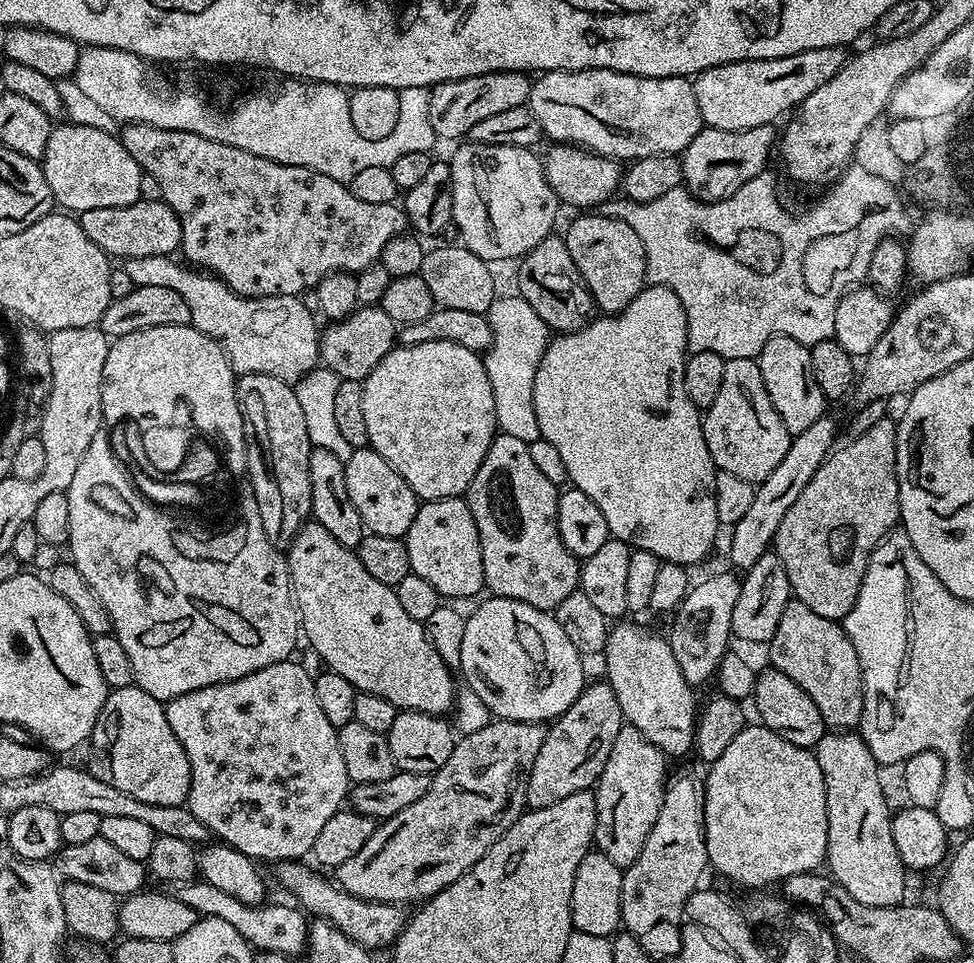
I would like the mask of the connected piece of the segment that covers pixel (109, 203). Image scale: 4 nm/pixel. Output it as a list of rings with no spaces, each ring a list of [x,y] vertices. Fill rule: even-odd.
[[[60,124],[53,127],[42,157],[46,182],[50,182],[53,201],[72,214],[130,206],[141,199],[139,180],[142,169],[115,135],[92,124]]]

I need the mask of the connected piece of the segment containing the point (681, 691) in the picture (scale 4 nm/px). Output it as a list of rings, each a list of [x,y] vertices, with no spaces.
[[[616,622],[611,625],[608,633],[608,641],[602,653],[602,661],[604,660],[604,668],[608,671],[606,682],[614,690],[614,694],[618,694],[618,706],[622,706],[622,714],[627,723],[633,724],[641,734],[650,742],[654,742],[654,746],[658,746],[658,750],[664,753],[665,757],[684,756],[693,751],[696,743],[696,721],[698,719],[698,704],[696,706],[696,696],[693,685],[686,682],[686,678],[682,678],[682,670],[678,670],[678,658],[674,658],[674,650],[670,650],[667,639],[663,635],[660,636],[656,632],[651,632],[648,628],[643,628],[640,624],[620,624],[624,622]]]

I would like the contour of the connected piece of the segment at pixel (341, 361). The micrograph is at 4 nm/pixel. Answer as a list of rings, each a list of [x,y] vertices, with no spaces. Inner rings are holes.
[[[379,306],[357,307],[345,320],[329,323],[327,327],[320,332],[320,364],[341,380],[363,382],[398,340],[398,325]]]

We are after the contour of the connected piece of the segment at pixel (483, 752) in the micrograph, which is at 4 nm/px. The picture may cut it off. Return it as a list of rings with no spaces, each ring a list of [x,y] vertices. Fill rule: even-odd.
[[[496,718],[482,726],[482,730],[474,730],[474,734],[461,735],[450,758],[446,758],[446,766],[431,773],[430,790],[426,790],[418,802],[406,806],[406,810],[398,810],[390,819],[377,823],[374,834],[366,838],[362,850],[335,868],[335,883],[363,900],[409,906],[428,900],[450,886],[450,882],[462,878],[462,874],[466,874],[466,870],[470,870],[474,862],[514,826],[519,816],[524,815],[528,775],[534,758],[538,758],[545,731],[544,724]]]

